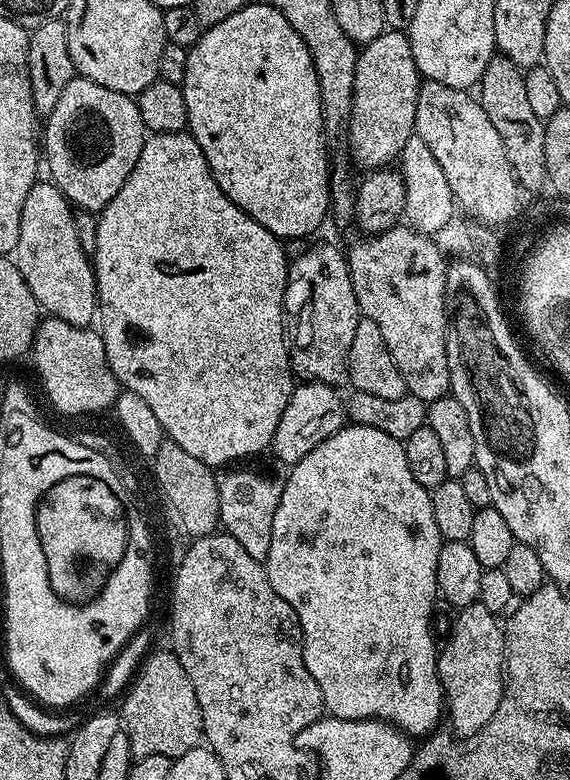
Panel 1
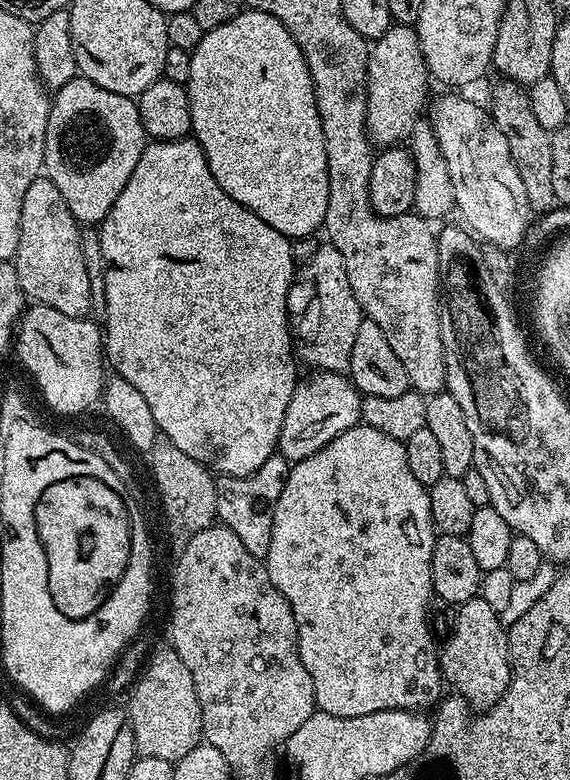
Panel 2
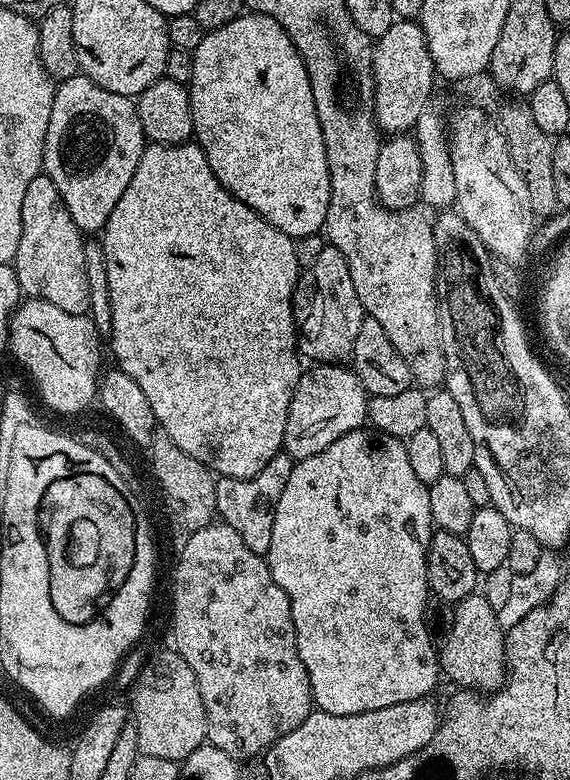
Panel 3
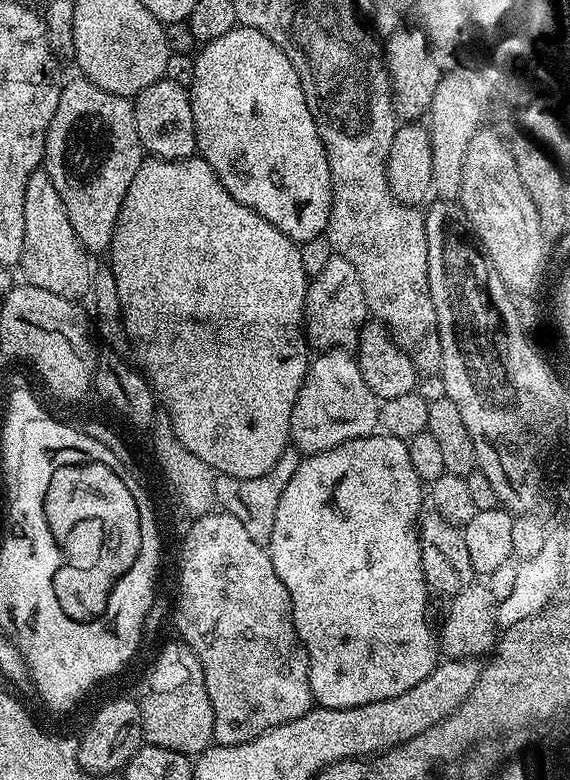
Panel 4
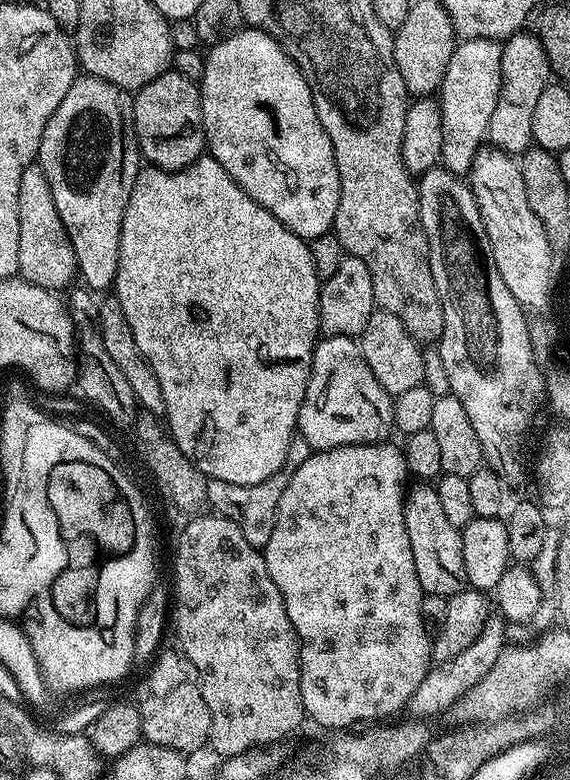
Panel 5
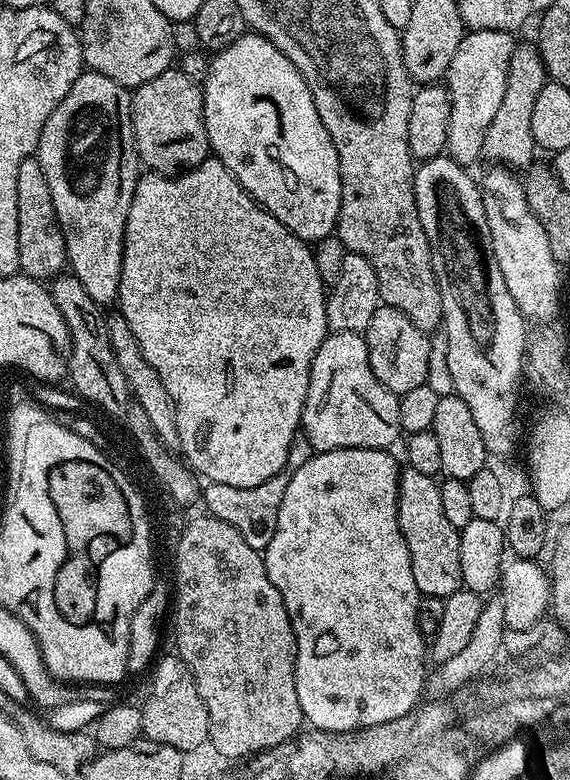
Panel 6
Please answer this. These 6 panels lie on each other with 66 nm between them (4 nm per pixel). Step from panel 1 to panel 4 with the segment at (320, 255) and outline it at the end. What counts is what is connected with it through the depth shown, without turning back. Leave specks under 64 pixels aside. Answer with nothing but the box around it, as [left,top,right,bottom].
[304,254,369,350]

